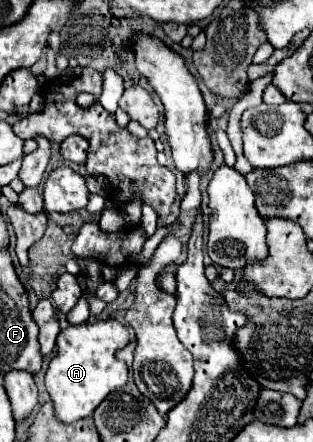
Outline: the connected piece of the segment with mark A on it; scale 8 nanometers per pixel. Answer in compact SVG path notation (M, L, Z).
M104 320L94 324L68 326L58 334L56 356L46 372L46 388L52 396L56 418L70 424L92 416L96 406L128 380L128 368L116 360L116 352L130 342L130 330L118 320Z

